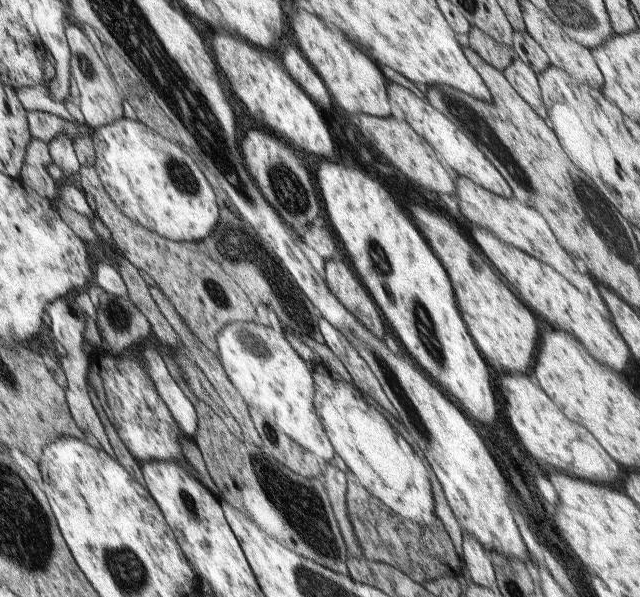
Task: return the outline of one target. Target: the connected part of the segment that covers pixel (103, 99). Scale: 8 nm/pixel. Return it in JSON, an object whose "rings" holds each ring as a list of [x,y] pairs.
{"rings":[[[64,22],[64,36],[66,36],[66,42],[70,46],[70,74],[76,82],[78,94],[80,94],[78,108],[84,116],[84,124],[88,128],[96,130],[100,126],[112,124],[114,120],[120,120],[122,118],[122,94],[120,94],[116,82],[112,80],[112,74],[102,64],[102,60],[98,58],[98,54],[92,48],[92,44],[84,36],[84,30],[74,22]]]}

